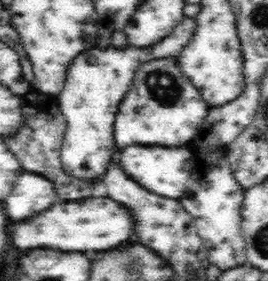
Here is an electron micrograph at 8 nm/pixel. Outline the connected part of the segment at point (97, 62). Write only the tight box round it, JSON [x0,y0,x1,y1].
[56,17,197,181]

